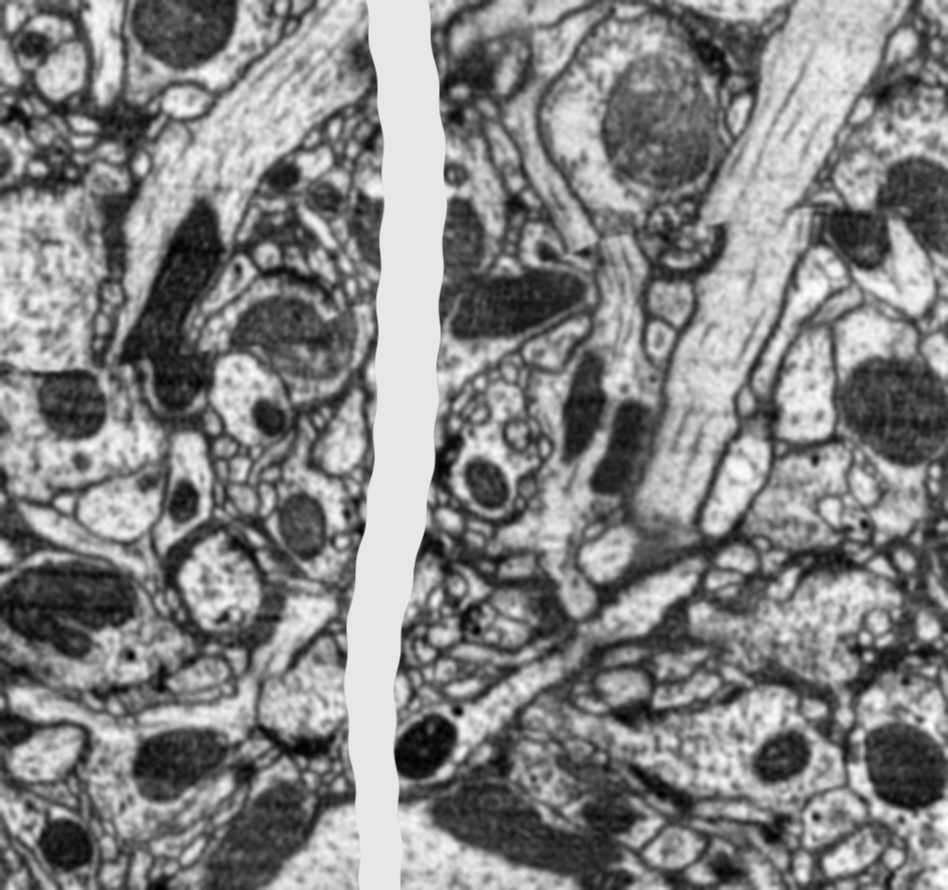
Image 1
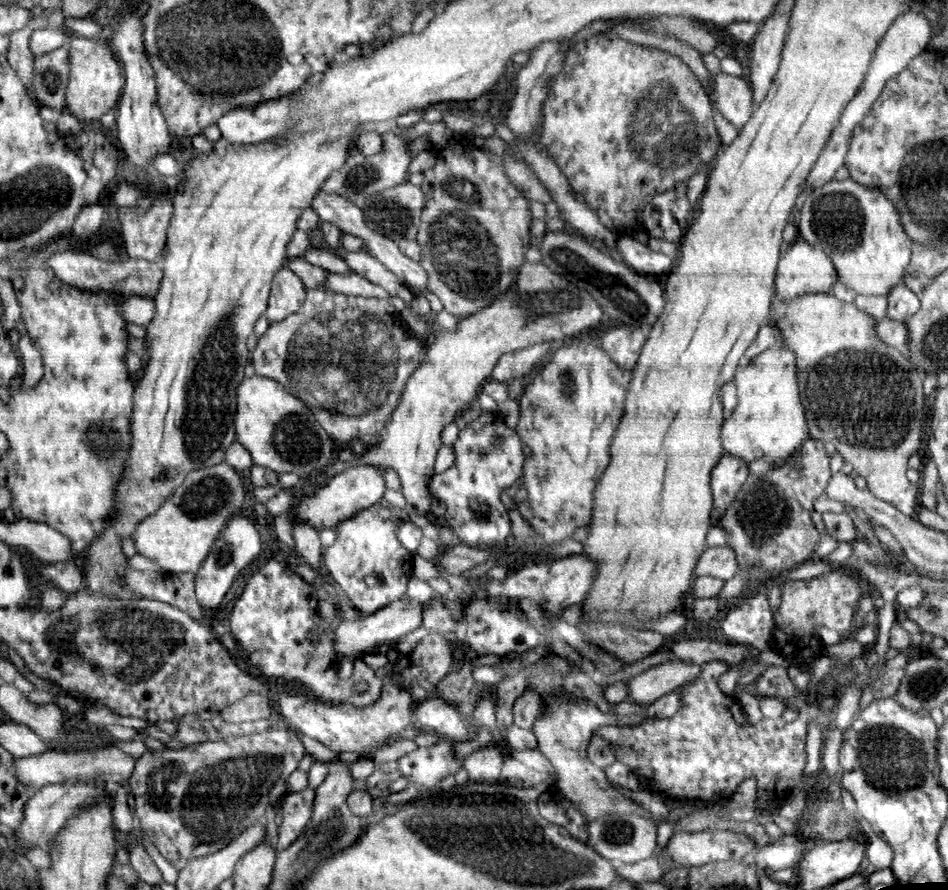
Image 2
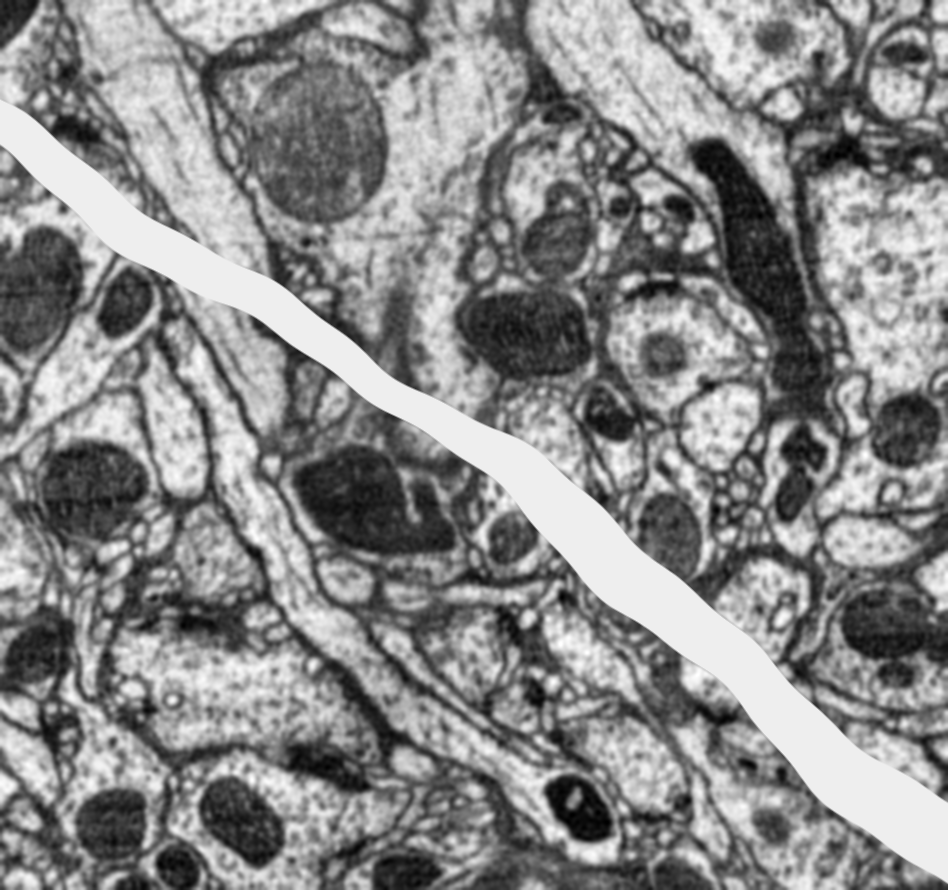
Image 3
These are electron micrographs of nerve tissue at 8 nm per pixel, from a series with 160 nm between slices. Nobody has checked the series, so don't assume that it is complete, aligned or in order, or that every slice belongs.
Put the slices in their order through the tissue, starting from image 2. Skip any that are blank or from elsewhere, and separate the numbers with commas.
2, 1, 3

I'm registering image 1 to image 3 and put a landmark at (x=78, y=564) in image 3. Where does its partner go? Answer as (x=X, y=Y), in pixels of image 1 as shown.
(x=923, y=488)

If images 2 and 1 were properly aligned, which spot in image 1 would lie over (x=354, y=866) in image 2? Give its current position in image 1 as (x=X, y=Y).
(x=307, y=843)

